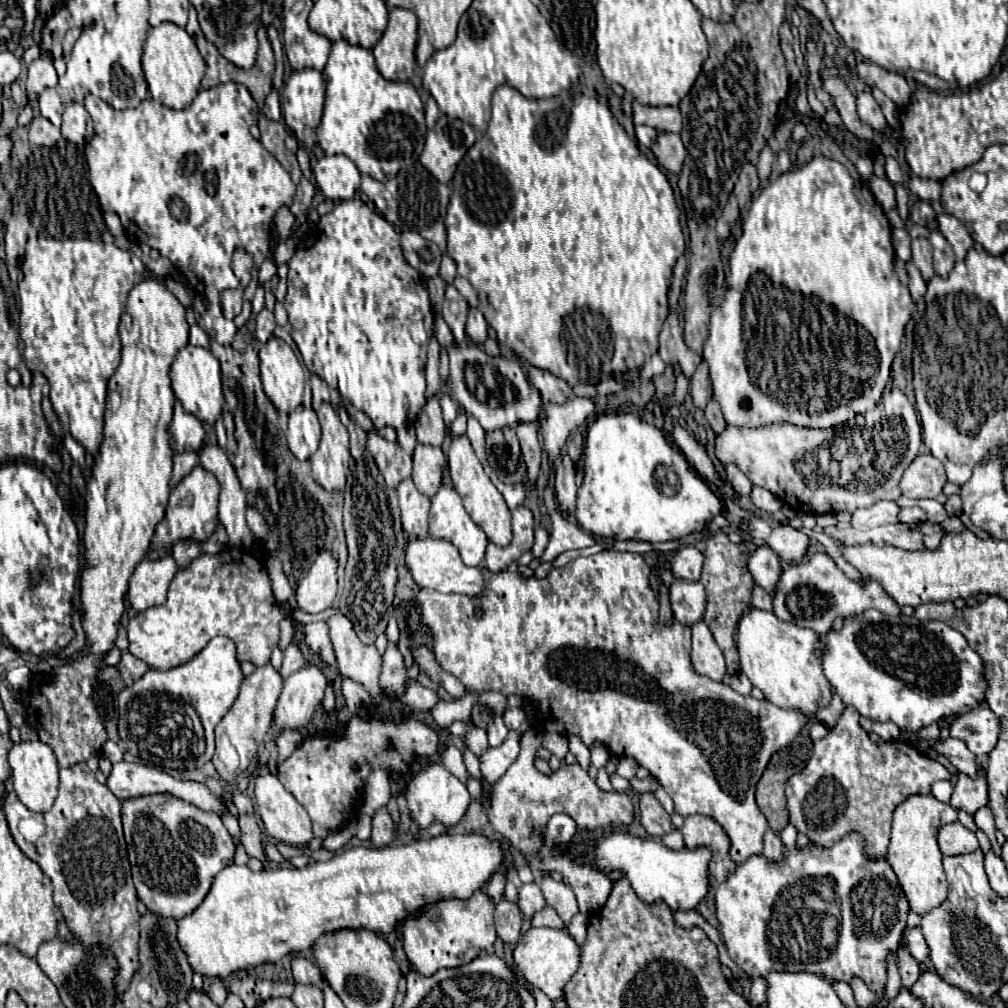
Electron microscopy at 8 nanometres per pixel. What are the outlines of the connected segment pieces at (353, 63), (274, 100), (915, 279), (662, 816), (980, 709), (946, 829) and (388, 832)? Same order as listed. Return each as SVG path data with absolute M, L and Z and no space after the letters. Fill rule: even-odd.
M346 39L332 45L322 73L326 81L326 103L316 133L326 155L342 153L356 163L360 173L378 181L394 177L402 165L412 165L420 157L426 139L426 121L424 105L414 85L384 79L376 69L372 51L350 45Z
M272 89L272 93L266 97L264 113L266 113L266 117L270 117L272 121L278 121L278 119L282 117L282 111L280 111L280 97L278 97L278 91L276 91L276 89Z
M912 261L906 263L906 271L908 271L908 275L910 275L910 283L908 283L908 287L910 287L910 293L912 293L912 299L918 301L918 299L926 293L926 281L922 279L920 271L916 269L916 265L914 265Z
M644 793L640 799L640 823L652 837L662 837L674 829L668 813L662 809L652 793Z
M982 701L968 713L958 715L950 725L950 735L964 741L966 747L976 755L988 755L998 741L1002 731L1002 721L998 715Z
M954 821L940 829L938 845L944 855L964 855L978 849L978 839L960 821Z
M380 807L374 811L372 817L372 843L374 845L388 845L392 841L392 827L394 821L386 807Z

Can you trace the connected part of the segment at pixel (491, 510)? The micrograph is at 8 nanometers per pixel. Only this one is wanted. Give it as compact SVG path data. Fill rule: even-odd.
M458 435L452 439L450 449L448 449L448 467L450 467L450 477L454 483L454 489L462 497L462 503L464 503L468 515L472 517L472 521L482 527L482 531L488 535L490 541L494 541L496 545L508 545L510 537L512 537L510 509L506 507L502 493L494 487L490 477L484 473L484 467L478 461L478 457L472 449L472 443L466 435Z

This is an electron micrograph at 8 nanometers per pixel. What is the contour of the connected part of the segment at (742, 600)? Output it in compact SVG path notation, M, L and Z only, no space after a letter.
M722 531L714 533L706 541L706 553L704 553L706 559L704 559L704 569L702 569L702 577L700 577L700 583L708 591L708 607L706 607L706 613L704 613L704 623L710 627L710 631L714 633L714 639L724 649L726 667L728 667L730 675L738 673L738 651L736 651L734 631L738 627L740 617L750 607L752 577L750 577L750 573L746 569L748 555L744 555L744 551L754 551L754 547L756 545L748 545L746 549L742 549L742 545L734 545L728 539L728 535L722 533Z

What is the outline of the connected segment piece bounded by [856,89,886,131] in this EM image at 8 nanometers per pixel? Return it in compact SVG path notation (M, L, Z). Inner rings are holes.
M868 89L860 91L856 95L856 107L858 107L858 115L862 117L864 123L868 123L872 129L878 129L878 131L884 129L886 119L884 119L880 107L876 105L876 99L872 97L872 93Z

